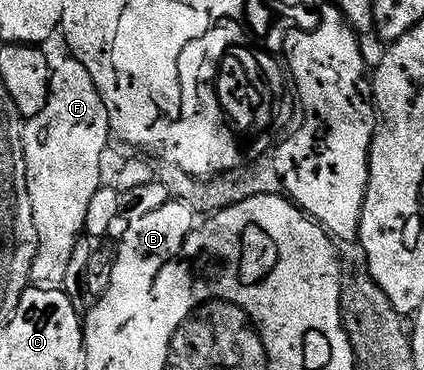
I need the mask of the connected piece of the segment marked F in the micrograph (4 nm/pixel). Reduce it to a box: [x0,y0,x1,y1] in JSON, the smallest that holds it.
[22,59,112,287]

